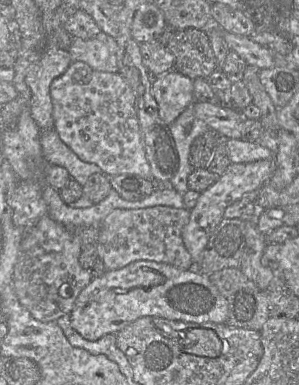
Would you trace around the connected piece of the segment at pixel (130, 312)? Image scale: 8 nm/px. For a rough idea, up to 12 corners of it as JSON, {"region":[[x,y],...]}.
{"region":[[149,260],[80,292],[84,339],[146,316],[226,323],[226,299],[195,266]]}

